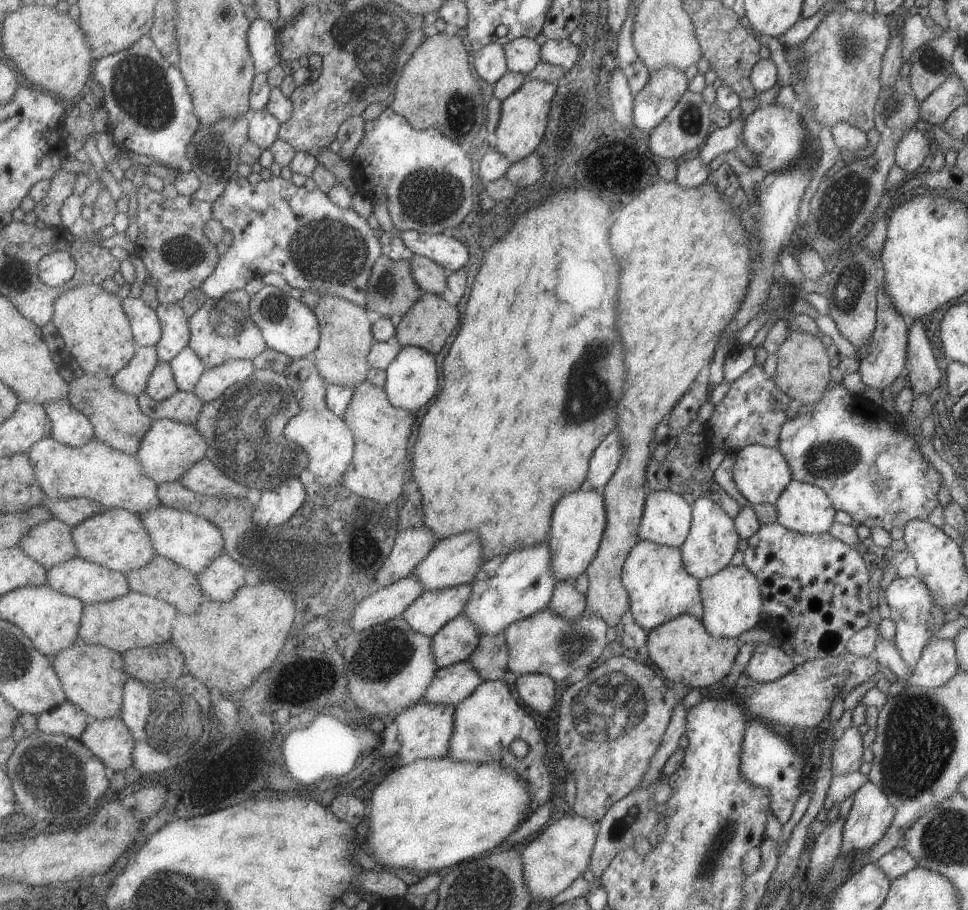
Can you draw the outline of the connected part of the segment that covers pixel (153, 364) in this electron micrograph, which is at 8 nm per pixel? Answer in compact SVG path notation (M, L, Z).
M156 345L139 347L135 359L118 375L115 376L116 384L126 392L140 396L147 392L151 376L160 362L159 350Z

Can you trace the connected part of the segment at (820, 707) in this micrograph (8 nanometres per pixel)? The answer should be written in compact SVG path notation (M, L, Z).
M846 652L837 657L807 660L801 665L795 665L792 672L769 683L755 681L744 669L738 678L736 692L749 715L757 714L766 724L789 730L793 726L822 728L832 702L838 696L844 698L857 686L868 686L870 678L878 672L878 664L874 656L859 657Z

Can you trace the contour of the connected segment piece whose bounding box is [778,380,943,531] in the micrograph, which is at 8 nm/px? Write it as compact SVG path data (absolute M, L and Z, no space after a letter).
M831 380L828 386L826 386L822 398L816 404L802 406L799 414L795 418L788 418L782 425L779 434L779 451L787 460L794 480L810 483L823 488L827 492L833 507L836 510L848 512L858 524L864 524L864 526L868 526L870 529L878 526L878 528L885 528L887 531L890 531L894 526L903 529L906 523L912 519L928 520L929 513L934 507L938 506L937 498L938 492L940 492L940 484L943 482L942 475L924 459L924 455L920 452L917 440L913 435L910 435L908 431L905 432L904 429L896 430L893 423L888 423L886 412L884 412L884 416L882 416L882 407L873 405L871 408L868 403L870 402L868 402L868 400L865 401L861 395L851 394L842 383Z

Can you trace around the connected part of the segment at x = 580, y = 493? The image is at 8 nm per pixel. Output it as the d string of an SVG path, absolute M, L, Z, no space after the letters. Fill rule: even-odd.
M590 484L569 492L555 510L555 522L550 544L555 554L555 573L560 581L575 581L590 566L598 554L608 524L607 505L603 493Z

